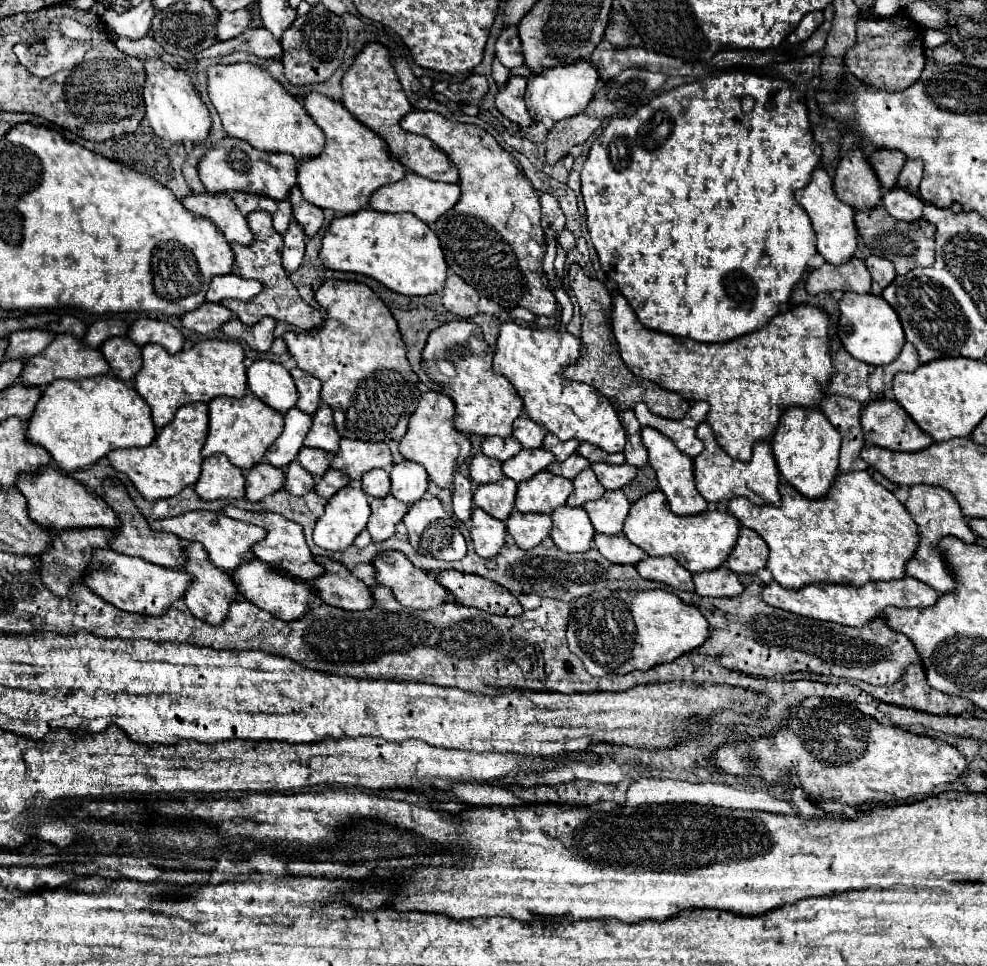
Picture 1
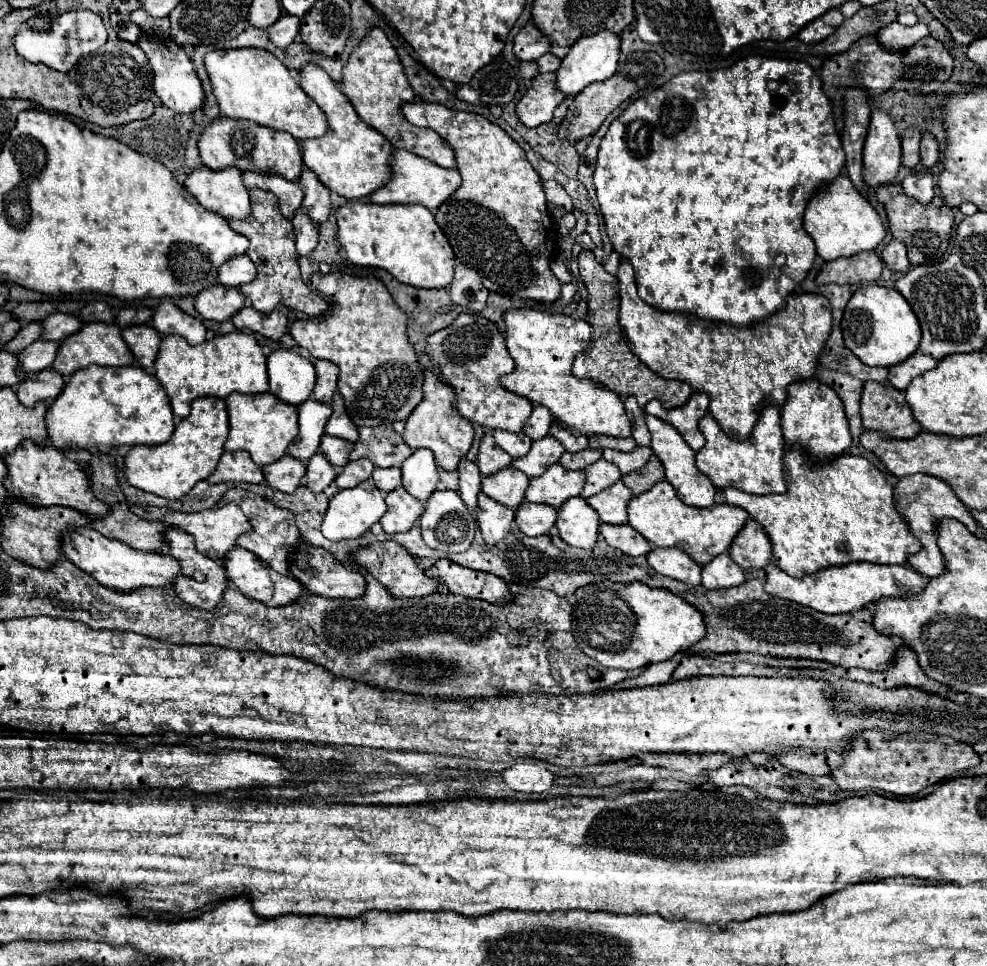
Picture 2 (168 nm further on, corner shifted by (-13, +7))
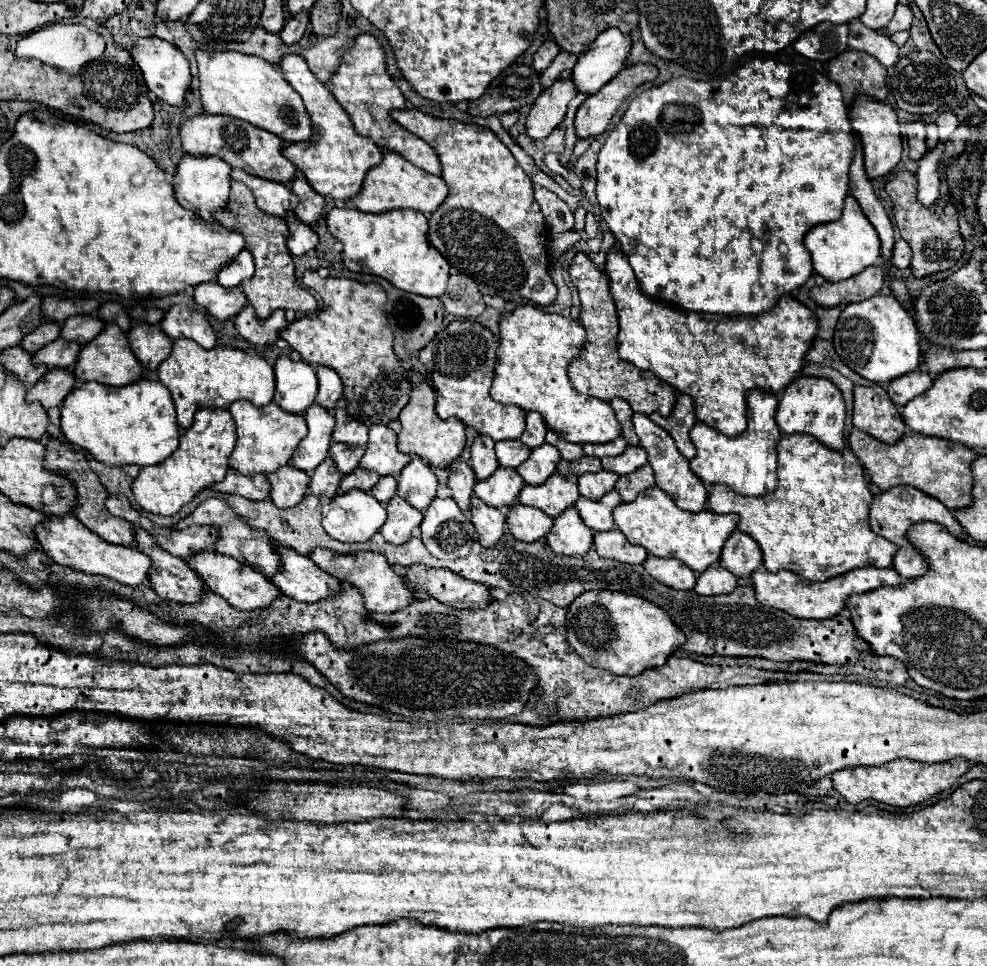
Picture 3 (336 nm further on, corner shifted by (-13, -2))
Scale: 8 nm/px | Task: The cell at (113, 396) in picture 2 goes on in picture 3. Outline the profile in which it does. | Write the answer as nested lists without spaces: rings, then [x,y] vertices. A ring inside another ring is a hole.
[[[142,378],[120,388],[84,382],[66,396],[60,414],[60,428],[66,440],[84,448],[108,466],[160,464],[178,448],[180,430],[176,424],[174,402],[160,382]]]

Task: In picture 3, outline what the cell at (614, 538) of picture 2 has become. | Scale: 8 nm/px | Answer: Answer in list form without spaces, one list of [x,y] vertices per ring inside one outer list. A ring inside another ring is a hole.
[[[620,530],[594,532],[594,548],[600,556],[620,560],[626,564],[642,564],[648,556],[644,548],[630,544]]]

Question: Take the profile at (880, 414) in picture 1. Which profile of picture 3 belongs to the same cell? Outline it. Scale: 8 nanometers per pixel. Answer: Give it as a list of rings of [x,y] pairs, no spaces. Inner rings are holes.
[[[878,384],[854,388],[854,426],[886,444],[896,444],[906,432],[900,408]]]

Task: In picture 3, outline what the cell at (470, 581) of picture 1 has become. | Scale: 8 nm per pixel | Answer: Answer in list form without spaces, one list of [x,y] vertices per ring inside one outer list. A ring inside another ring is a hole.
[[[422,564],[410,566],[406,584],[414,592],[424,592],[452,608],[486,608],[492,602],[490,590],[484,584],[464,580],[452,570],[436,570]]]

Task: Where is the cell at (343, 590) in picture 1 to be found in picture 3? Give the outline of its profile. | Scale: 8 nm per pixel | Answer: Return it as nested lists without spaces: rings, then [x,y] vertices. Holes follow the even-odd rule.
[[[278,546],[280,568],[272,576],[272,582],[282,594],[300,602],[320,602],[340,594],[342,584],[332,574],[318,568],[308,556]]]

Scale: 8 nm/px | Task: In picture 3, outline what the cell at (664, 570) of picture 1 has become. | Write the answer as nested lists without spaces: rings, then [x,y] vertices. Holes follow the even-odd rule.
[[[648,556],[642,564],[646,572],[658,582],[676,588],[676,590],[692,590],[696,584],[696,574],[676,558],[656,558]]]

